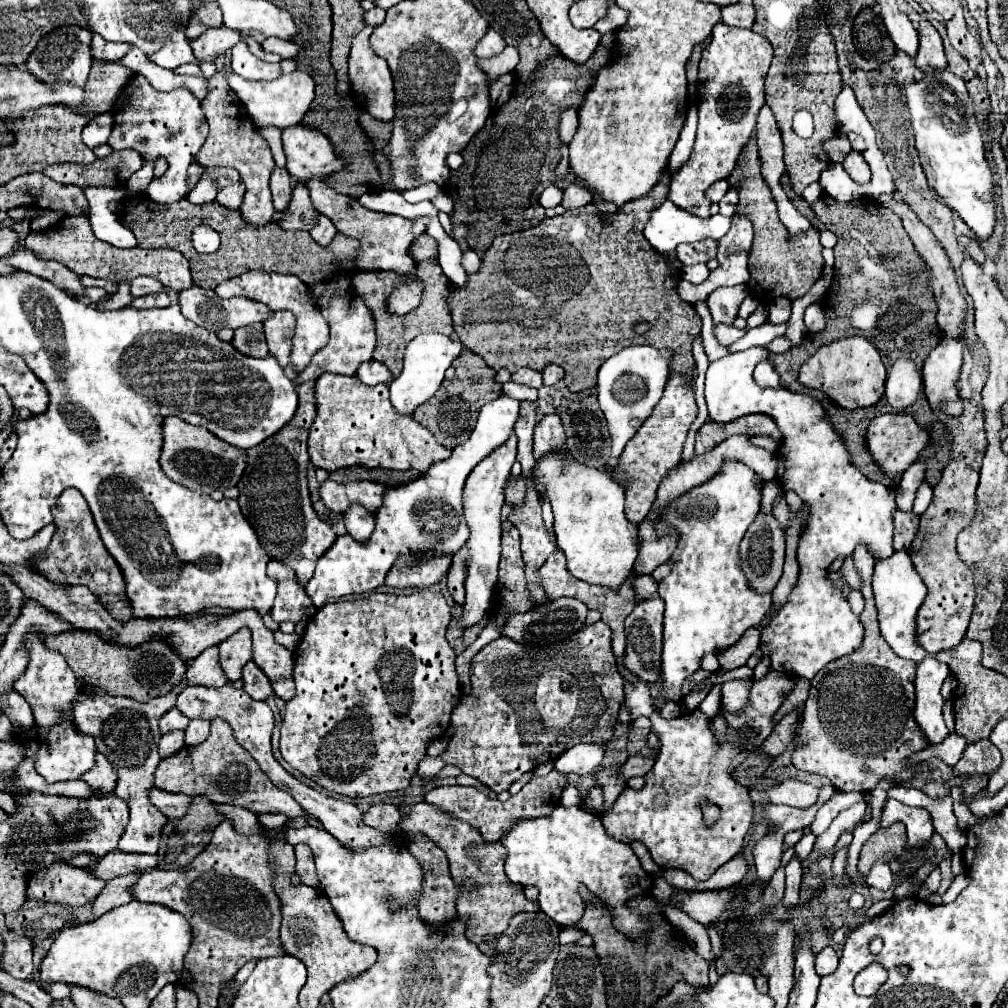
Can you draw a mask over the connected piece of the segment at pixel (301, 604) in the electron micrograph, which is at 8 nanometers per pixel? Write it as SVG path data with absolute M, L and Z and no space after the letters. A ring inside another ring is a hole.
M272 559L268 563L268 575L278 579L278 595L270 611L276 623L282 623L282 621L298 623L302 619L310 619L316 613L316 607L306 597L306 591L300 585L294 569Z

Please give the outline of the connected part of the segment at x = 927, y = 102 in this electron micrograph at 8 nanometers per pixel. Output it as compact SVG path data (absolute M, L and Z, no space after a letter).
M946 69L924 75L922 81L908 83L906 95L916 133L916 149L932 193L956 211L980 241L988 241L996 225L994 179L984 155L984 139L976 121L974 101L964 81Z

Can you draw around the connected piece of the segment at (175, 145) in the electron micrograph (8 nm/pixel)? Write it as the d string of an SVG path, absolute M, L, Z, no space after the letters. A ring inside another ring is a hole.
M134 75L128 85L124 87L124 91L118 95L116 103L114 103L114 109L112 109L112 117L114 117L114 129L110 133L110 139L108 139L108 145L114 149L114 151L122 151L122 149L134 149L138 151L146 161L156 161L158 157L164 157L168 161L168 171L160 177L160 179L154 179L148 189L146 189L146 195L156 201L156 203L176 203L180 199L186 197L188 193L188 183L186 183L186 169L188 165L194 161L194 157L198 155L202 143L206 141L208 137L208 125L204 123L206 117L202 113L202 107L200 107L200 101L186 89L174 89L170 93L158 93L148 81L146 77L142 75Z

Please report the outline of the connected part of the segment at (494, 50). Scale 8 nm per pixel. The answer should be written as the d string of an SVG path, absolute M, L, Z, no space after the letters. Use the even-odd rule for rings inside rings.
M488 29L486 37L482 41L478 41L476 49L474 49L474 55L476 57L494 57L498 55L502 49L506 47L504 39L494 31L494 29Z

